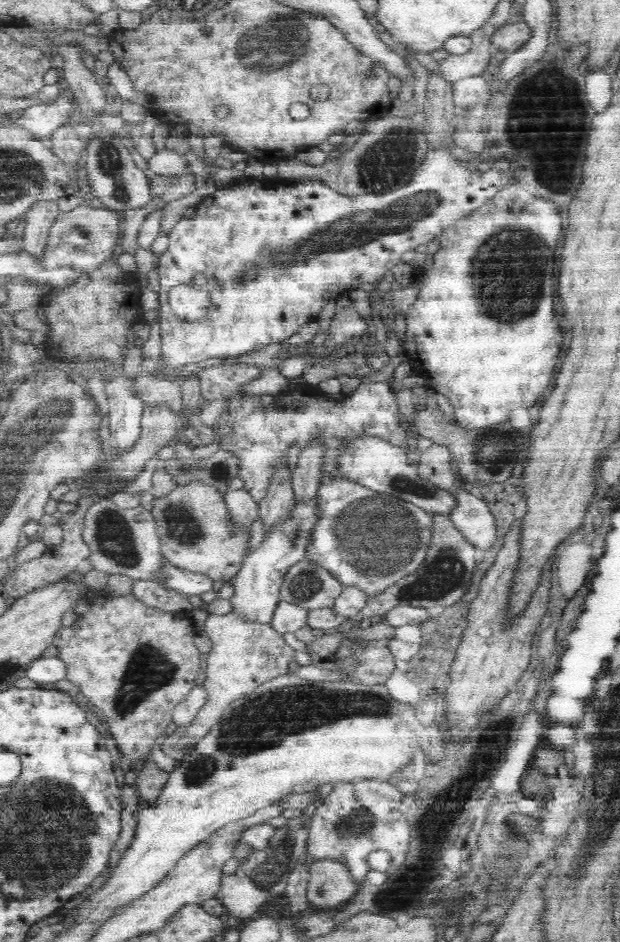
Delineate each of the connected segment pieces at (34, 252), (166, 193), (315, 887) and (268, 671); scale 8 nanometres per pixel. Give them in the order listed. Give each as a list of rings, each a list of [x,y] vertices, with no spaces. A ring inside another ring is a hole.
[[[42,201],[33,204],[23,215],[26,221],[23,232],[23,252],[38,265],[45,263],[49,234],[60,213],[57,201]]]
[[[145,171],[148,179],[148,192],[150,193],[150,201],[152,198],[158,198],[165,204],[171,200],[188,196],[197,189],[195,183],[195,175],[185,176],[183,179],[176,179],[175,181],[168,181],[166,177],[155,175],[152,171]]]
[[[330,860],[315,861],[309,869],[306,897],[316,908],[334,908],[344,904],[356,892],[346,867]]]
[[[233,610],[224,615],[207,614],[201,631],[213,642],[213,649],[204,657],[204,704],[200,706],[196,718],[190,724],[179,726],[160,744],[162,752],[178,762],[222,720],[223,714],[235,700],[246,696],[272,676],[290,672],[288,664],[295,660],[295,649],[283,639],[283,635],[276,631],[272,624],[248,619],[244,612]]]

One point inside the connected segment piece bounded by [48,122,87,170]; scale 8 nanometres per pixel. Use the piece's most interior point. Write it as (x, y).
(64, 141)

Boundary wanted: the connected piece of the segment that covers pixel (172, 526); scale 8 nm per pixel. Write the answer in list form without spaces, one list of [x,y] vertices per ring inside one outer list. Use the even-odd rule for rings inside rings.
[[[194,478],[190,484],[177,485],[168,494],[154,496],[151,512],[163,557],[210,580],[230,583],[248,552],[251,523],[233,520],[224,495],[218,487]]]

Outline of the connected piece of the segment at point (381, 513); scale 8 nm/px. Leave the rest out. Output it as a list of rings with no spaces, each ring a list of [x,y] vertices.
[[[326,476],[322,486],[320,486],[317,492],[319,498],[319,506],[321,506],[321,515],[316,523],[316,528],[312,535],[311,543],[307,548],[307,556],[312,560],[315,560],[322,568],[329,570],[332,574],[336,575],[344,585],[355,584],[359,586],[366,594],[376,594],[376,592],[382,592],[386,586],[398,582],[398,580],[412,574],[424,560],[424,554],[428,550],[428,542],[430,542],[430,514],[423,508],[416,506],[412,502],[401,500],[398,495],[386,494],[382,492],[376,492],[375,490],[365,488],[360,484],[349,482],[348,480],[341,480],[340,478],[330,478]]]

